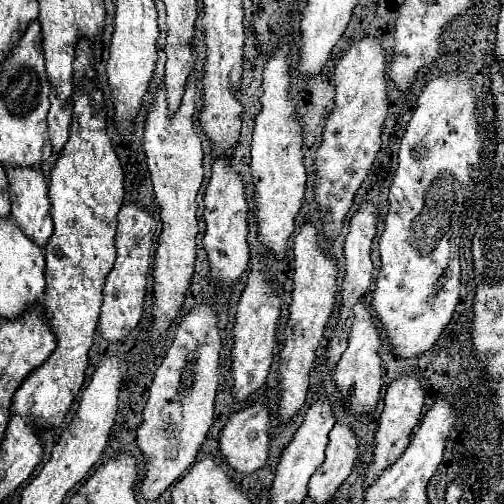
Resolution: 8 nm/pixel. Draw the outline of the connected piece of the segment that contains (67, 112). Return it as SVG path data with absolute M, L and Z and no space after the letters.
M55 92L51 96L51 110L47 114L49 122L49 136L51 136L51 150L59 154L69 136L69 122L71 122L71 104L63 104L57 100Z

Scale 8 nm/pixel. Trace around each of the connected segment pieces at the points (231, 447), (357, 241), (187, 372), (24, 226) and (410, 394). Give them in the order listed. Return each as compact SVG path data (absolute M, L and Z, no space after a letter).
M255 404L249 406L241 412L235 412L229 416L227 424L219 432L219 450L223 454L223 460L237 472L241 474L251 474L257 472L265 462L269 454L269 408L265 404Z
M363 204L351 218L349 222L349 234L345 236L345 264L347 264L347 272L341 284L341 304L339 304L339 322L333 330L333 338L329 340L327 346L327 368L333 370L335 364L339 362L341 354L347 348L347 334L353 322L353 306L363 298L365 292L369 292L371 286L371 276L373 276L373 264L371 264L371 244L375 238L375 230L377 230L377 222L375 222L375 212L377 208L373 204Z
M197 304L179 324L175 332L175 340L171 348L167 350L163 364L157 368L153 384L149 388L149 400L143 410L143 422L137 428L137 448L141 450L145 458L145 474L139 484L141 496L149 502L155 502L161 498L161 494L179 480L193 464L195 458L205 442L207 430L213 424L213 402L215 402L215 390L217 390L217 372L219 372L219 350L221 350L221 334L217 328L217 318L211 306Z
M9 168L7 178L11 218L35 244L45 246L49 242L49 236L53 234L45 176L41 174L41 170L33 168Z
M411 374L399 376L399 380L387 388L385 406L383 406L383 412L379 416L379 424L377 424L377 432L375 432L375 454L373 454L375 458L373 458L373 462L365 474L365 480L363 480L365 488L373 486L377 480L377 474L381 474L389 464L393 464L393 460L397 460L401 456L401 452L405 452L405 448L409 446L411 432L421 420L423 400L425 400L423 382L419 382Z

